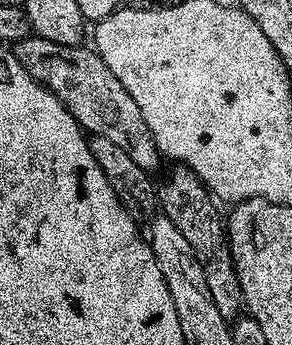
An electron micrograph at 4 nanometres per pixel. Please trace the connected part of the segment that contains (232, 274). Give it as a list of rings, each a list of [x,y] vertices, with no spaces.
[[[178,163],[160,180],[157,185],[157,205],[162,216],[173,219],[177,223],[177,231],[185,235],[189,247],[193,247],[193,255],[197,255],[197,263],[203,265],[205,279],[209,283],[209,295],[213,295],[213,303],[217,303],[217,311],[228,319],[240,316],[244,308],[241,287],[237,273],[231,262],[231,248],[227,242],[225,217],[210,189],[203,186],[203,180],[187,165]]]

